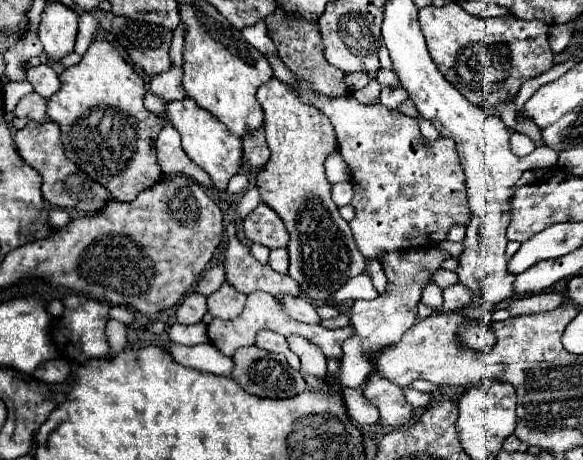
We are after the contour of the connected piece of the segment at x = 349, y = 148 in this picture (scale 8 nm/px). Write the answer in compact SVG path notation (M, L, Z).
M268 57L274 77L298 89L306 105L318 107L334 125L342 157L352 171L356 217L350 221L358 249L366 259L376 259L388 251L418 249L446 239L450 227L468 225L470 209L464 185L464 169L454 141L440 137L434 143L422 143L418 119L406 117L380 103L364 105L356 97L322 97L312 93L308 81L292 77L280 57Z

